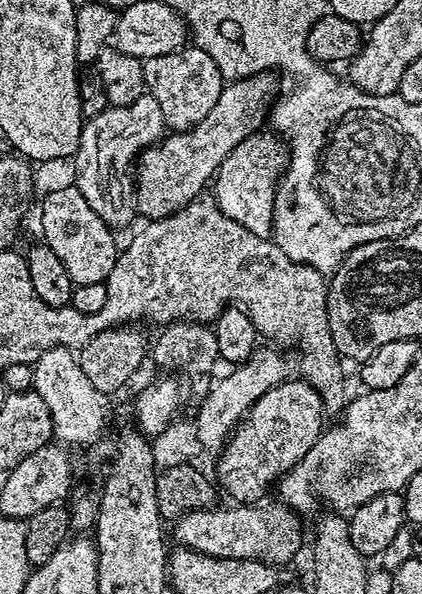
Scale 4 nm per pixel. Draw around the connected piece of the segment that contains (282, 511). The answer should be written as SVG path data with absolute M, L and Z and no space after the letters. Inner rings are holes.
M237 504L229 506L233 507L229 509L185 512L172 525L172 541L174 538L178 547L189 548L202 556L224 560L257 560L274 567L284 567L301 546L301 524L298 513L286 505L277 504Z

